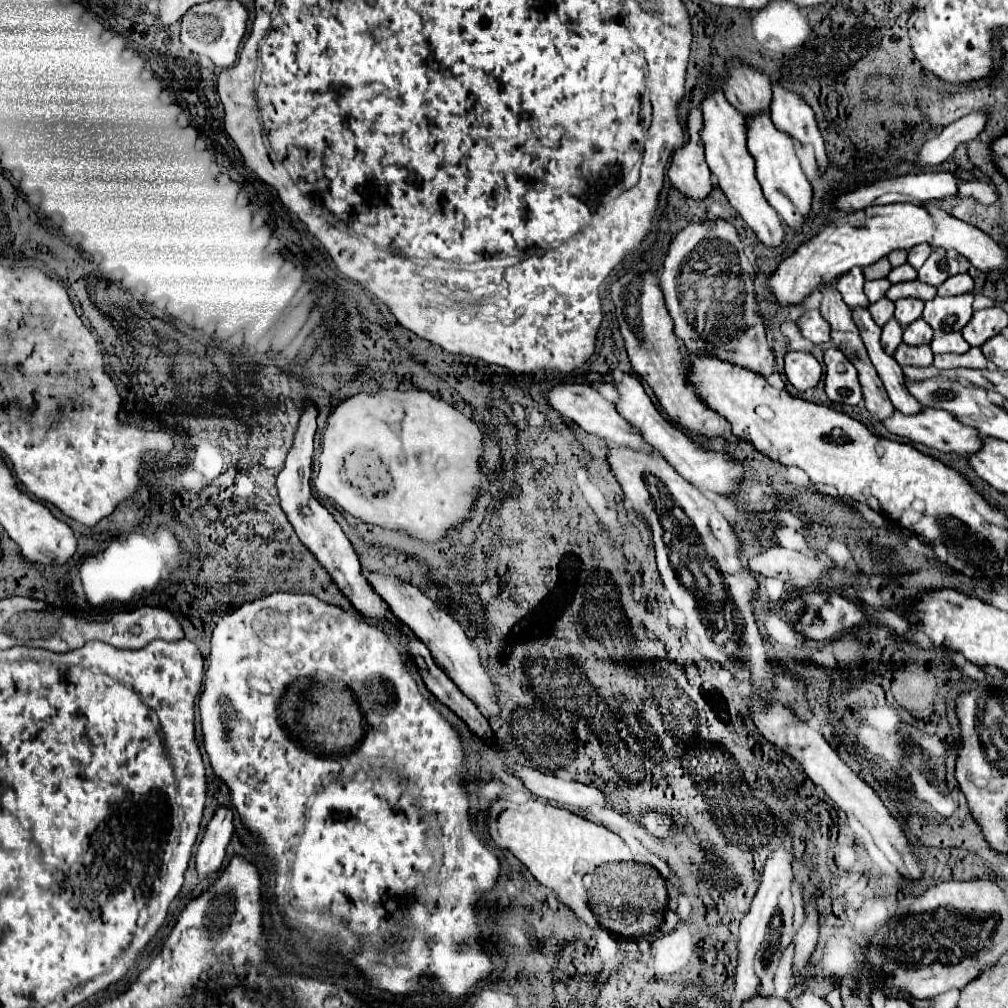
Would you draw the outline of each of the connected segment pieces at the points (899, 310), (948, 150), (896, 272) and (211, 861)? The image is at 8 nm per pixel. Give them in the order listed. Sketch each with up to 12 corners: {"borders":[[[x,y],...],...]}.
{"borders":[[[896,301],[896,321],[906,327],[922,317],[924,303]],[[976,111],[928,139],[914,163],[946,161],[958,145],[976,139],[988,113]],[[908,265],[892,269],[886,279],[892,285],[916,281],[916,271]],[[220,807],[198,845],[200,881],[222,869],[234,831],[232,811]]]}

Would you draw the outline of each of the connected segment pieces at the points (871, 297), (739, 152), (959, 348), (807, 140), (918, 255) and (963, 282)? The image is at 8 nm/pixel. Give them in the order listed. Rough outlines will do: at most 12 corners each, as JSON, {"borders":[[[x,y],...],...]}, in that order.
{"borders":[[[886,279],[866,281],[864,293],[868,303],[880,301],[888,291]],[[722,91],[704,101],[706,161],[766,247],[786,227],[762,195],[744,117]],[[962,333],[934,337],[932,353],[966,353]],[[772,89],[772,123],[816,149],[816,167],[828,169],[824,141],[802,97]],[[916,245],[908,251],[908,265],[916,271],[928,259],[932,247]],[[966,273],[948,277],[940,297],[972,293],[974,279]]]}

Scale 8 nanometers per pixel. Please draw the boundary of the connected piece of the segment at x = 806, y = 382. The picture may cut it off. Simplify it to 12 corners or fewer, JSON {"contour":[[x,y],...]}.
{"contour":[[790,351],[784,357],[788,381],[804,393],[816,387],[822,367],[814,355]]}

